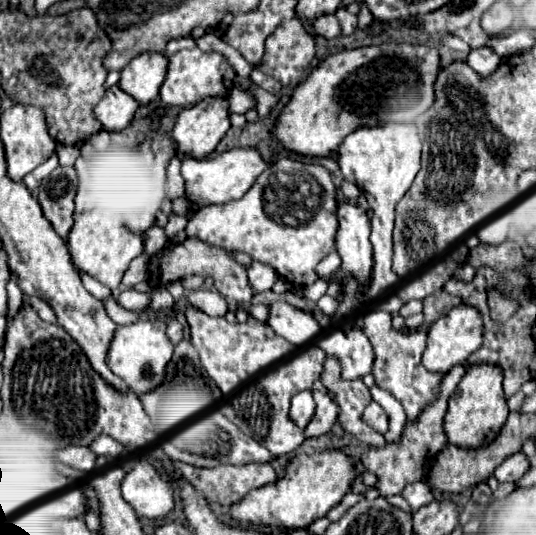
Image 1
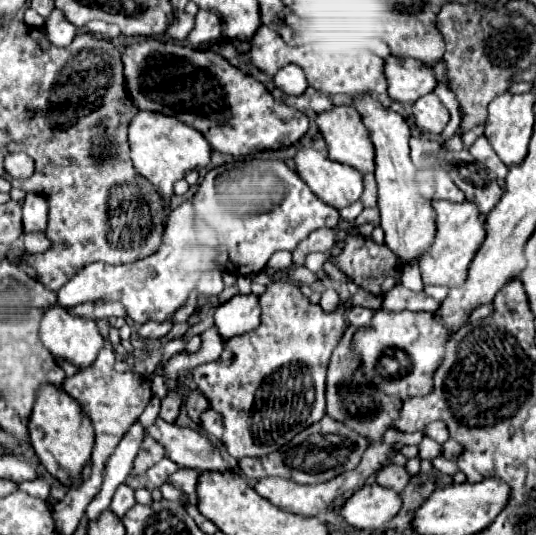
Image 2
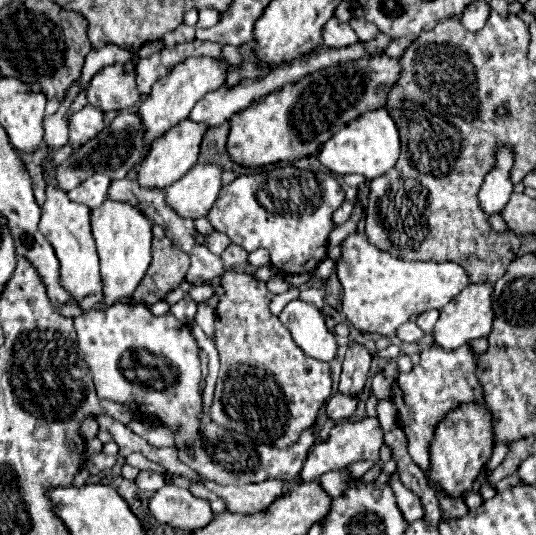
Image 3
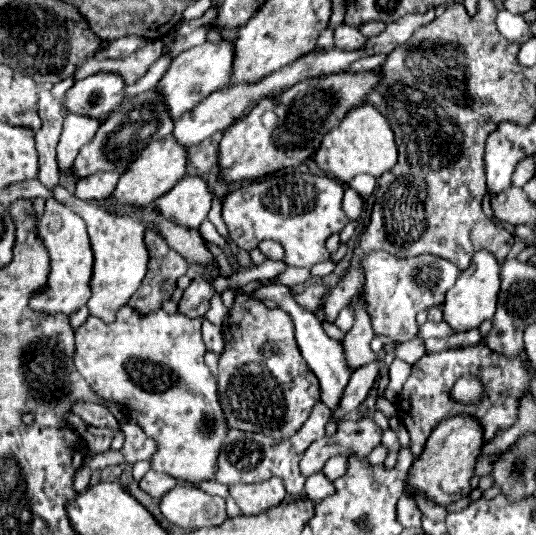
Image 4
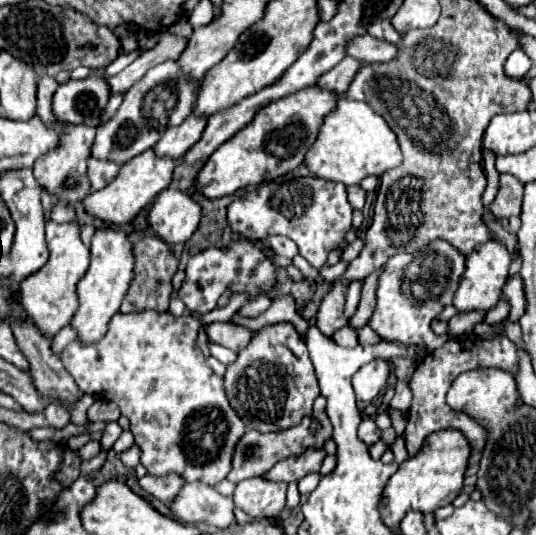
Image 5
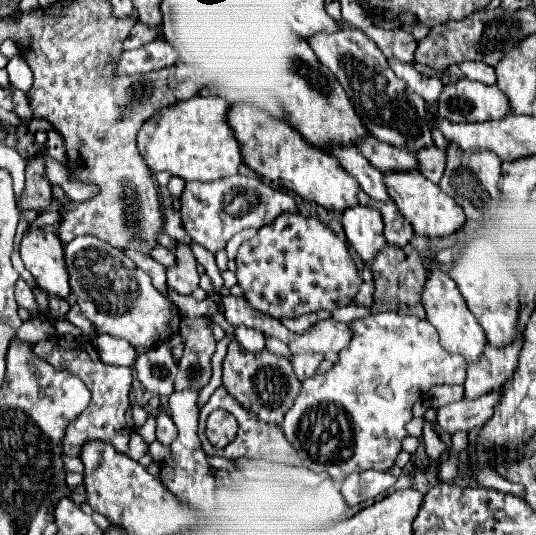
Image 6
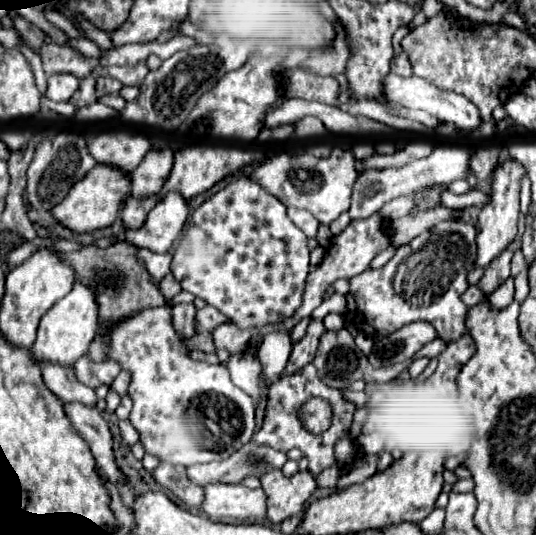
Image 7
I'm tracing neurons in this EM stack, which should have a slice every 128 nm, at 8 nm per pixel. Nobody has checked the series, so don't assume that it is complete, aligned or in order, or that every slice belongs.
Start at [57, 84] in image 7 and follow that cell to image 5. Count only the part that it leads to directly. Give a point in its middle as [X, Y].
[48, 85]

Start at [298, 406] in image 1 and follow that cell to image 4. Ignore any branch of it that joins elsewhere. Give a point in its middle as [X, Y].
[363, 380]

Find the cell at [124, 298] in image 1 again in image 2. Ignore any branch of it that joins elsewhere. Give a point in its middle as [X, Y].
[399, 298]

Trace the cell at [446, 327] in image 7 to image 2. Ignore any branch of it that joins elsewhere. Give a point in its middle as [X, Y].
[152, 290]

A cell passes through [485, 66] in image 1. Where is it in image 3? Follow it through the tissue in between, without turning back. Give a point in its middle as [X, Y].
[475, 15]

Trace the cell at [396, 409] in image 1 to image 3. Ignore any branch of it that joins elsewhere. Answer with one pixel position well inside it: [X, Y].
[447, 534]

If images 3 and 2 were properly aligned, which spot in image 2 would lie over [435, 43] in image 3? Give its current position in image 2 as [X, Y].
[100, 43]

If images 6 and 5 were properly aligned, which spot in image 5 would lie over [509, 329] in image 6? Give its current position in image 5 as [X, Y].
[26, 329]

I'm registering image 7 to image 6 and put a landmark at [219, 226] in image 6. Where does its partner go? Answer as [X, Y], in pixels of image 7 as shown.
[316, 209]

